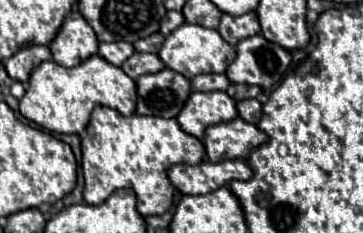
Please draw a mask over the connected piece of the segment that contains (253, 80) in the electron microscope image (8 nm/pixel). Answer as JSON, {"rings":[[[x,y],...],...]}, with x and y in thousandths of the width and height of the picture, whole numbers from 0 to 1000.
{"rings":[[[702,146],[653,189],[653,249],[631,275],[620,326],[647,361],[702,361],[730,386],[769,361],[791,318],[802,232]]]}

